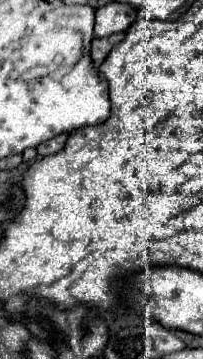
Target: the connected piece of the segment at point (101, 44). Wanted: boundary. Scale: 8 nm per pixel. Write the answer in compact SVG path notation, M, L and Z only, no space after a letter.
M115 33L111 37L103 37L103 39L93 39L93 47L91 47L91 59L95 63L95 67L99 67L105 57L109 55L109 51L113 49L115 43L119 43L125 37L125 33Z

